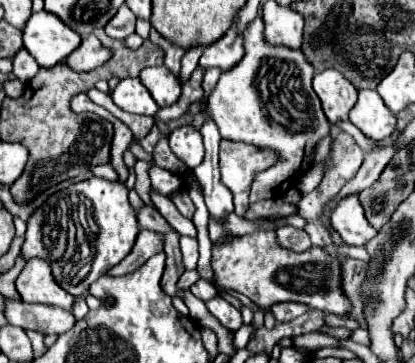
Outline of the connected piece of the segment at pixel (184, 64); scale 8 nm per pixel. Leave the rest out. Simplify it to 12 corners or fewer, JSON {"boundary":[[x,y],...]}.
{"boundary":[[191,48],[181,60],[181,84],[191,78],[203,48]]}

